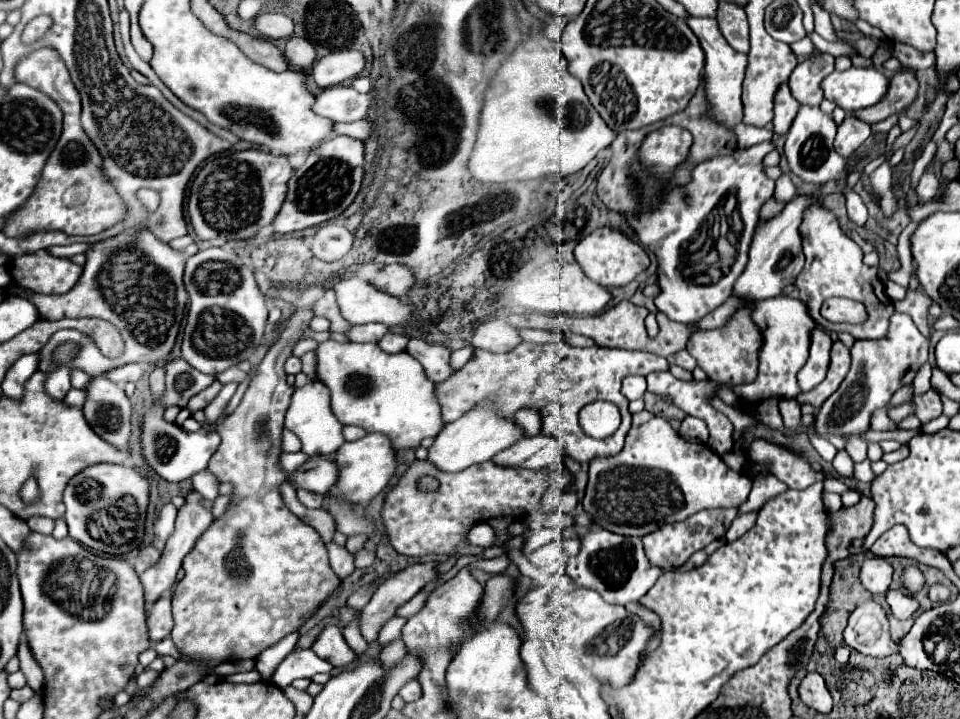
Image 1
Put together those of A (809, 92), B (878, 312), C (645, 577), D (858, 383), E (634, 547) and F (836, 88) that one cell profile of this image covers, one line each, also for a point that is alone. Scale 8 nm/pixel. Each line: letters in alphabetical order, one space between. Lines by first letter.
A
B
C E
D
F

